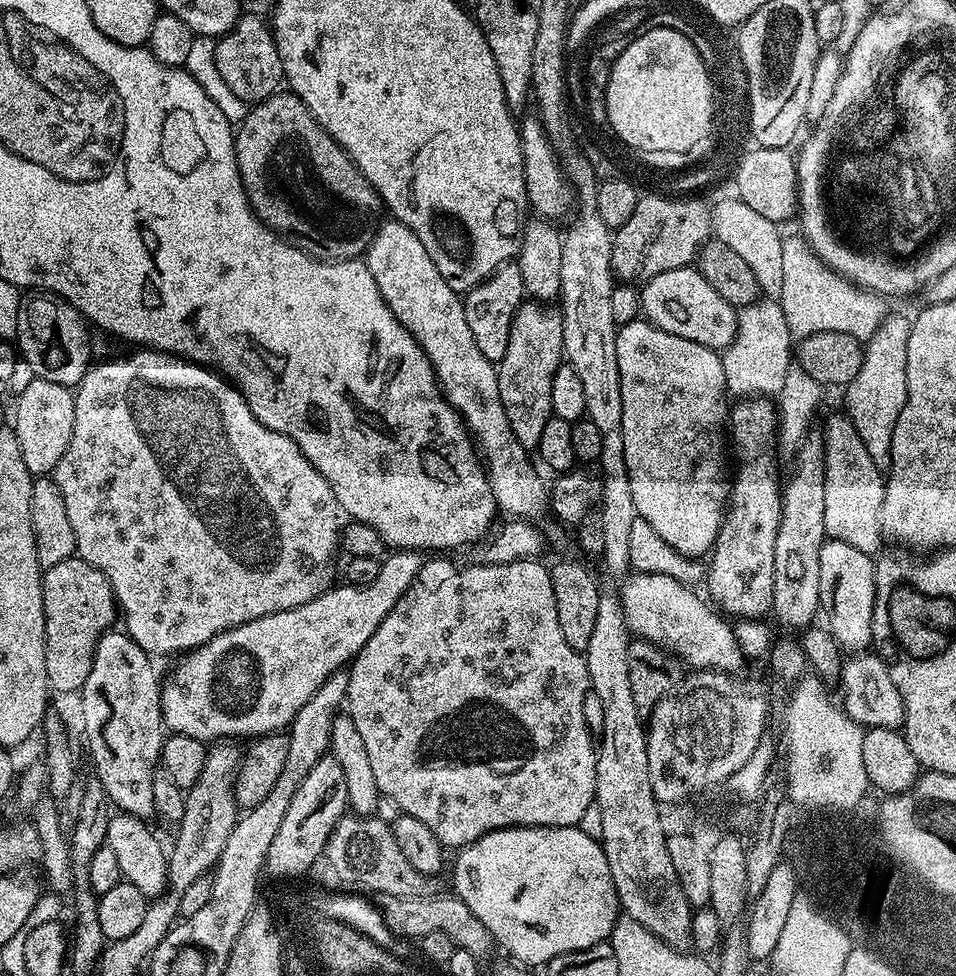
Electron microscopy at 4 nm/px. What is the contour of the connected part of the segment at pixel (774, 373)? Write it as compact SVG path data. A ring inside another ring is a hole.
M759 300L737 313L735 341L723 351L723 374L729 393L736 398L753 395L775 396L792 368L794 339L777 301Z

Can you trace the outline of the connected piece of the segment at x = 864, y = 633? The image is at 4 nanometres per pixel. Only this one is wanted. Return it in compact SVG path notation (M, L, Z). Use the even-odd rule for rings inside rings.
M825 539L819 555L820 605L823 615L828 615L826 627L841 649L849 648L852 654L867 649L872 644L872 619L874 618L875 559L869 553L857 550L846 542Z

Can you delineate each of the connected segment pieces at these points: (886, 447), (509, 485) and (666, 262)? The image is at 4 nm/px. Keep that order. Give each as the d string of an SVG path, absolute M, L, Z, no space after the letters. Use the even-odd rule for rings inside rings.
M895 312L889 313L873 336L863 345L864 362L853 381L843 389L843 411L854 422L858 438L866 445L874 466L882 470L892 467L890 438L894 438L894 422L906 406L906 347L912 329L911 319Z
M388 218L375 229L371 242L366 251L366 263L370 274L374 274L374 282L378 282L378 290L386 302L386 306L404 325L404 329L413 336L436 372L436 379L440 390L449 404L455 408L460 419L468 427L469 433L482 457L482 463L488 473L490 490L494 494L494 502L501 513L512 518L523 518L529 522L535 521L535 516L540 516L550 504L550 488L540 477L541 469L530 457L529 449L523 448L514 438L514 430L510 430L510 422L506 422L506 410L502 410L502 398L498 394L498 378L496 377L497 365L478 350L474 342L474 334L470 334L470 326L466 323L463 299L448 284L442 274L438 274L438 266L426 254L426 246L418 242L418 238L400 220Z
M668 194L641 195L634 214L612 237L612 274L617 281L643 285L666 270L689 267L713 235L712 213L700 198L673 198Z

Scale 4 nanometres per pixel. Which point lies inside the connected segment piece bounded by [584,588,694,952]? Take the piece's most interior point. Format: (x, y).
(635, 845)

